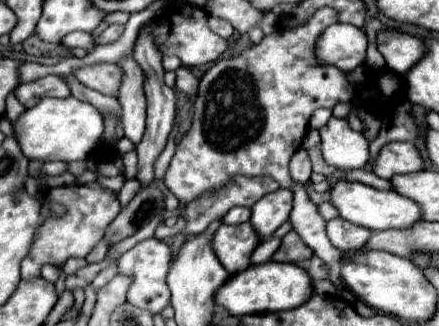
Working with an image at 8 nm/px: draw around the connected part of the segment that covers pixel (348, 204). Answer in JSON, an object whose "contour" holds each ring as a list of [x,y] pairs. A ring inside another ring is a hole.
{"contour":[[[338,180],[330,188],[330,202],[334,204],[334,208],[338,208],[338,212],[344,220],[370,228],[370,230],[410,228],[414,222],[420,220],[420,208],[418,208],[418,204],[414,204],[414,200],[404,198],[394,190],[378,190],[378,188],[360,184],[360,182]]]}

